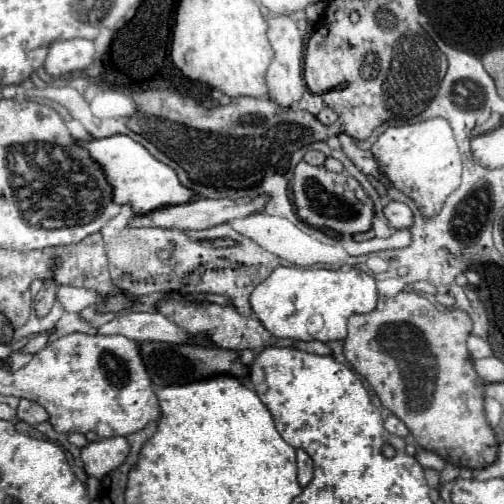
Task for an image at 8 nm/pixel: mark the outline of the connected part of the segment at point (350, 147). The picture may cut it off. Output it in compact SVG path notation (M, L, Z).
M339 134L339 142L341 142L341 150L343 150L343 154L363 172L363 174L371 174L371 176L375 176L375 178L379 178L383 184L387 184L389 186L389 182L379 174L379 170L377 170L377 162L375 162L375 158L373 158L373 154L369 152L369 150L363 150L363 148L359 148L357 146L357 142L349 136L349 134Z

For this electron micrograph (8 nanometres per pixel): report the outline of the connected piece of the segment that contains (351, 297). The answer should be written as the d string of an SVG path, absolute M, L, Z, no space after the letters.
M277 266L251 294L251 308L263 326L279 338L297 341L345 340L347 320L353 314L373 312L379 300L375 278L355 270Z

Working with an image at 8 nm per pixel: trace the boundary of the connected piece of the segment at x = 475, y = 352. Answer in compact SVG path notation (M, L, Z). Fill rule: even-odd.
M471 334L469 336L469 354L473 358L485 358L485 356L491 356L493 350L491 350L491 344L485 338Z

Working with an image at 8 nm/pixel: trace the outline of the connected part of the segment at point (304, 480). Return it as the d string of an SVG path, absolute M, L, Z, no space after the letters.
M301 448L297 450L297 470L299 470L299 474L297 474L299 484L301 486L307 486L311 482L311 478L313 478L313 460Z

